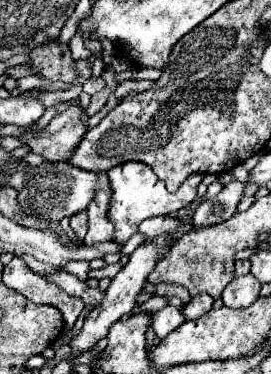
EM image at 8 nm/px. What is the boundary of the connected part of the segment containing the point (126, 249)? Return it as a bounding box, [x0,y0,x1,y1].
[121,233,147,255]

